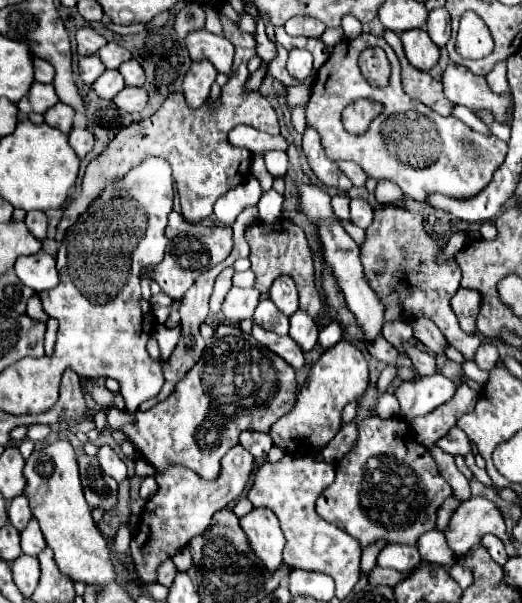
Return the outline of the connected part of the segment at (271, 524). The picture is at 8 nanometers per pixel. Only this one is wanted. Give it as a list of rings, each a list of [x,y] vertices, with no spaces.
[[[253,508],[247,516],[239,518],[239,524],[253,554],[265,564],[267,570],[275,572],[283,564],[281,552],[285,546],[285,538],[275,514],[267,508]]]

